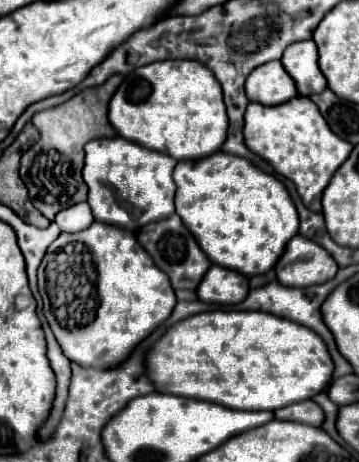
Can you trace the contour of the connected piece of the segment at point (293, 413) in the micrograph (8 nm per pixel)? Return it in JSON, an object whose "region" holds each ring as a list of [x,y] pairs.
{"region":[[[305,399],[305,401],[293,403],[293,405],[281,407],[273,415],[275,415],[275,419],[299,421],[299,423],[305,423],[305,425],[315,425],[315,427],[321,427],[321,423],[325,419],[321,407],[315,401],[311,401],[311,399]]]}

